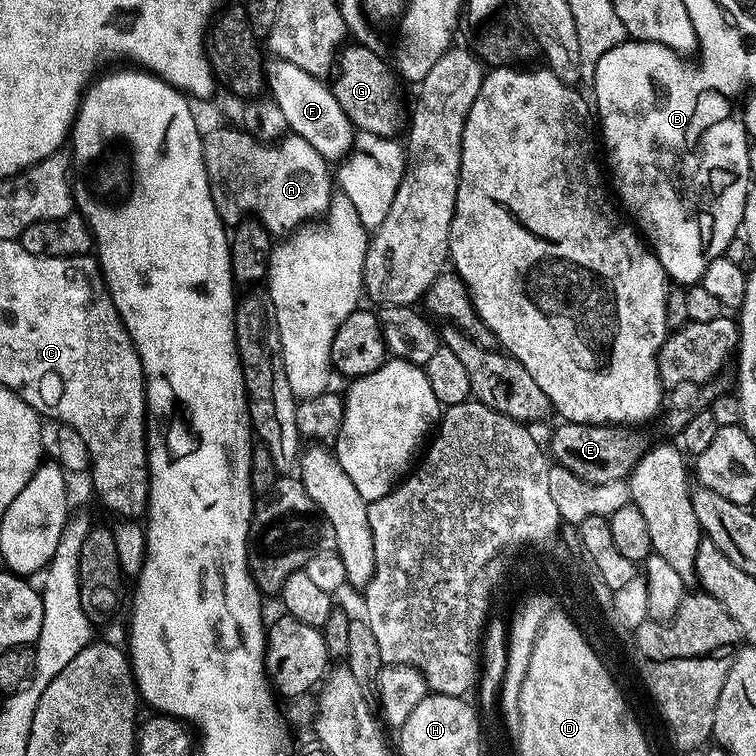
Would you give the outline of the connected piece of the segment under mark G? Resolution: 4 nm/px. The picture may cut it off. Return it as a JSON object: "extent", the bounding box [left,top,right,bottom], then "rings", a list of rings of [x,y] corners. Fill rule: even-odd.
{"extent":[330,42,400,138],"rings":[[[355,42],[349,43],[339,53],[338,67],[334,72],[336,81],[331,81],[330,87],[332,93],[338,98],[338,106],[344,111],[348,121],[352,123],[353,129],[392,138],[397,135],[395,132],[400,128],[400,92],[396,89],[396,80],[392,77],[392,72],[388,69],[384,58],[381,53],[371,52],[370,49]]]}

